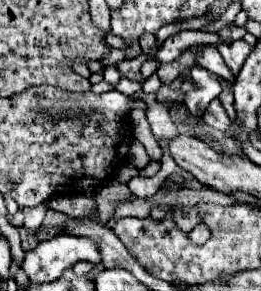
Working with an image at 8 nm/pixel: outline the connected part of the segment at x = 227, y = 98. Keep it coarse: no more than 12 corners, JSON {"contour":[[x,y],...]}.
{"contour":[[233,89],[218,96],[230,120],[237,120]]}

